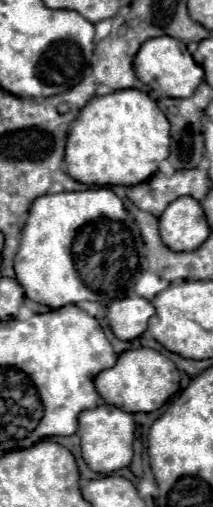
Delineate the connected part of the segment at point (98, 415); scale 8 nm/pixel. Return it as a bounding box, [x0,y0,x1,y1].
[78,405,134,475]

